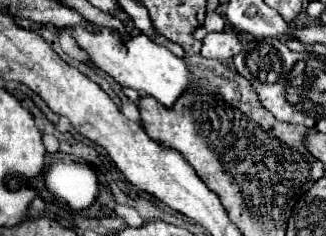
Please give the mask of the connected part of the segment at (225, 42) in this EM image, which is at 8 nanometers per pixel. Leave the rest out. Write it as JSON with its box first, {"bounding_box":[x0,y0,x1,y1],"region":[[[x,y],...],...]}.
{"bounding_box":[201,30,241,62],"region":[[[231,30],[207,34],[201,44],[201,56],[215,58],[219,62],[231,60],[239,50],[241,50],[241,42],[239,42],[237,34]]]}

